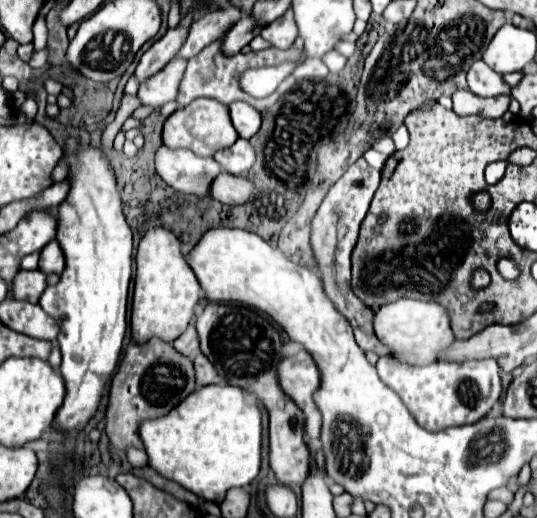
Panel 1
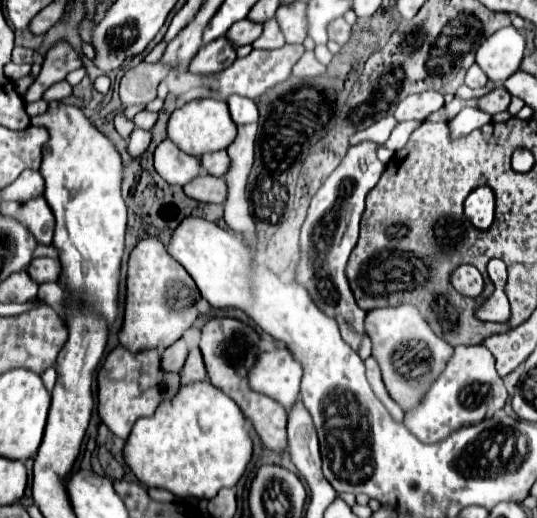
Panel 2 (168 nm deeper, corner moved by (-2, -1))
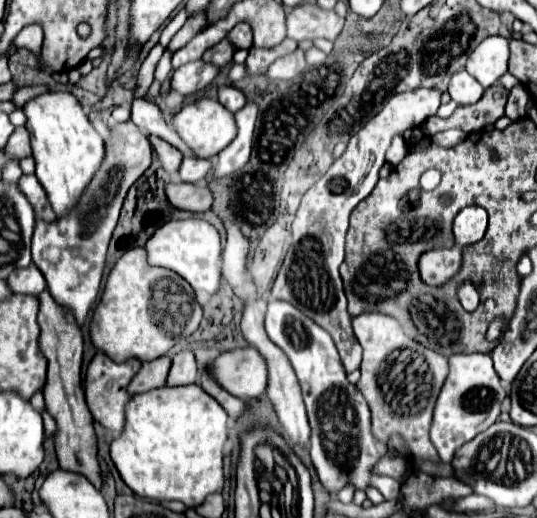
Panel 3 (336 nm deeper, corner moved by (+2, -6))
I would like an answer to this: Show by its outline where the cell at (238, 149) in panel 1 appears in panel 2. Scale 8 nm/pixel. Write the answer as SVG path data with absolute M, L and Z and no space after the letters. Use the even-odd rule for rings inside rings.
M216 151L216 153L206 153L200 157L200 165L204 173L210 173L214 177L224 177L226 169L230 165L230 157L226 151Z

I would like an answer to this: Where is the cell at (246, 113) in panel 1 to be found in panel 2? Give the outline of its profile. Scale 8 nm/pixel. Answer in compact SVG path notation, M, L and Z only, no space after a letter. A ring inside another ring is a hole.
M230 97L228 99L228 107L230 107L230 115L234 119L234 123L242 125L242 123L256 123L258 121L258 109L256 103L250 101L248 97Z

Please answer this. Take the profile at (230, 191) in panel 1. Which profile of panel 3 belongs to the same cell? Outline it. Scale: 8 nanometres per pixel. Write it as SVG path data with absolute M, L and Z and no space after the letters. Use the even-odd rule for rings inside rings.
M170 182L166 186L166 196L172 206L190 212L206 212L212 208L214 196L206 184L188 184L188 182Z

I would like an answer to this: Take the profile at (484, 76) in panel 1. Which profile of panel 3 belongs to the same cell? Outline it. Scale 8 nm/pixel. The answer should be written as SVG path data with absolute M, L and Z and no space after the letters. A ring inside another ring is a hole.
M462 70L462 72L452 76L448 92L462 106L462 104L478 102L482 98L482 94L484 94L484 88L476 82L476 78L472 78L466 70Z

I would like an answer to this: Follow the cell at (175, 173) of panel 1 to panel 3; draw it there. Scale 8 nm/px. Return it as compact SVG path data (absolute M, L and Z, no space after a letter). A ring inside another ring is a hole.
M150 136L150 142L152 142L152 148L162 164L162 168L172 176L176 178L178 176L178 170L180 170L180 164L184 160L184 154L180 150L176 150L174 146L170 146L168 142L164 142L162 138L156 138L156 136Z

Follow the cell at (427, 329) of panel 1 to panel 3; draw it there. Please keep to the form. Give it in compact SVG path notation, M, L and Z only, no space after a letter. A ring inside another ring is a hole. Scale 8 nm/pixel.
M362 314L352 318L354 334L364 348L364 360L360 366L362 378L358 380L358 388L364 394L370 410L372 410L372 430L374 436L380 440L388 440L392 432L398 432L406 444L412 450L414 458L422 460L438 460L438 454L434 446L430 444L428 430L432 420L434 402L438 398L438 392L448 376L448 358L422 346L420 342L412 340L408 334L404 334L400 322L386 314ZM402 350L414 350L426 360L428 366L428 378L396 378L392 376L396 358L402 354ZM422 394L422 398L418 398Z

